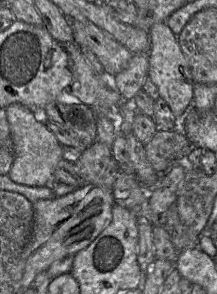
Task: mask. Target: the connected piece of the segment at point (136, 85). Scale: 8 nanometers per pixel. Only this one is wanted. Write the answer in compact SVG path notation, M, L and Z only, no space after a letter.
M148 52L133 54L127 66L114 75L112 83L123 97L123 101L132 101L142 90L145 79L148 77Z

